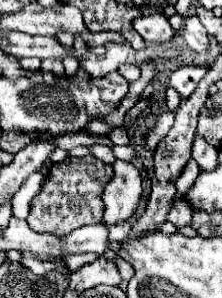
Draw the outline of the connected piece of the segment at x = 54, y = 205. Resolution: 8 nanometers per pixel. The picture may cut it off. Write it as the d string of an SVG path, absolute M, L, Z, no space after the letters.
M67 156L63 162L55 164L51 170L51 176L43 182L41 192L31 202L29 212L29 226L35 232L53 234L57 238L63 238L72 230L81 228L85 224L99 224L103 216L103 188L113 178L113 166L105 164L103 160L97 160L95 156L85 158L73 158Z

